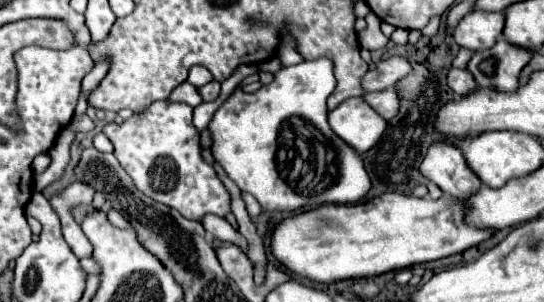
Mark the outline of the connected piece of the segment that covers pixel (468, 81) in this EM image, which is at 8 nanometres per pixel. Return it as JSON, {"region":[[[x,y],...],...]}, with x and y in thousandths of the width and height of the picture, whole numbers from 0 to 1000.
{"region":[[[829,225],[825,252],[822,252],[822,278],[833,298],[840,331],[866,311],[866,305],[873,305],[873,291],[877,291],[873,258],[858,232],[847,232],[847,225]]]}

